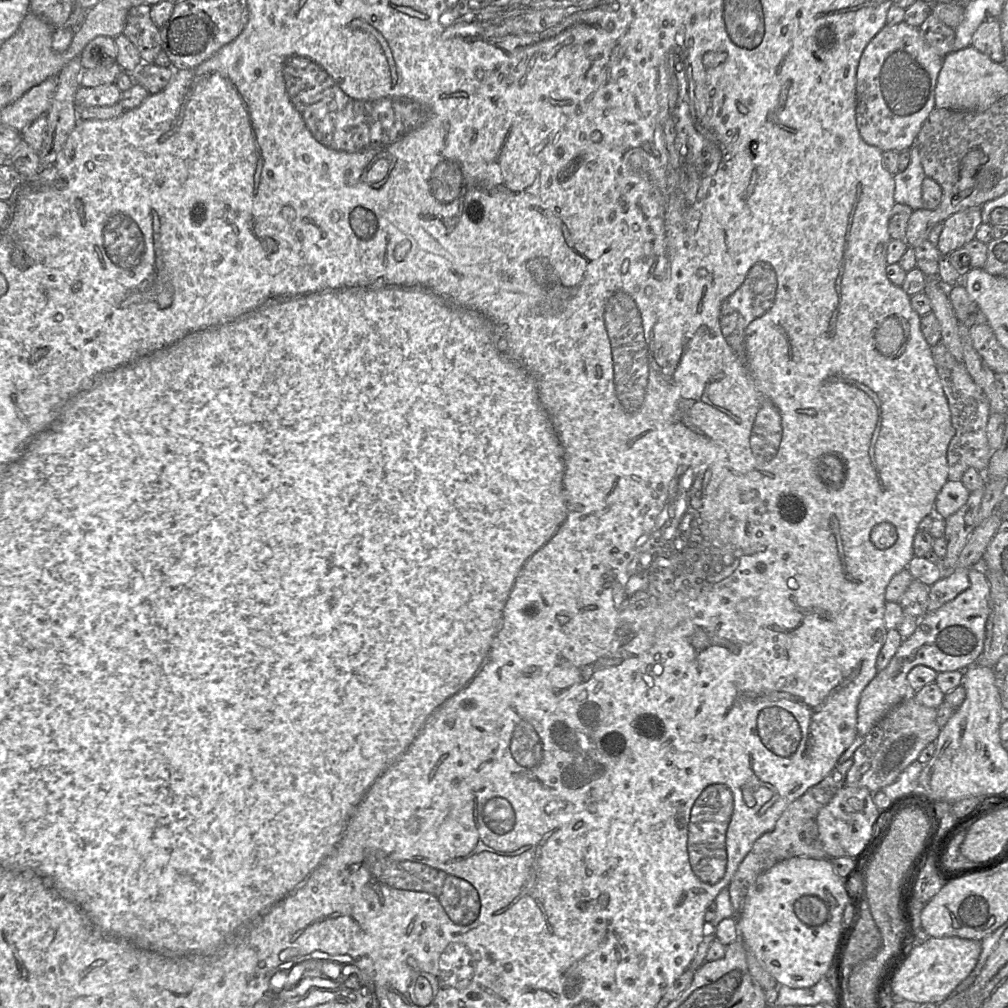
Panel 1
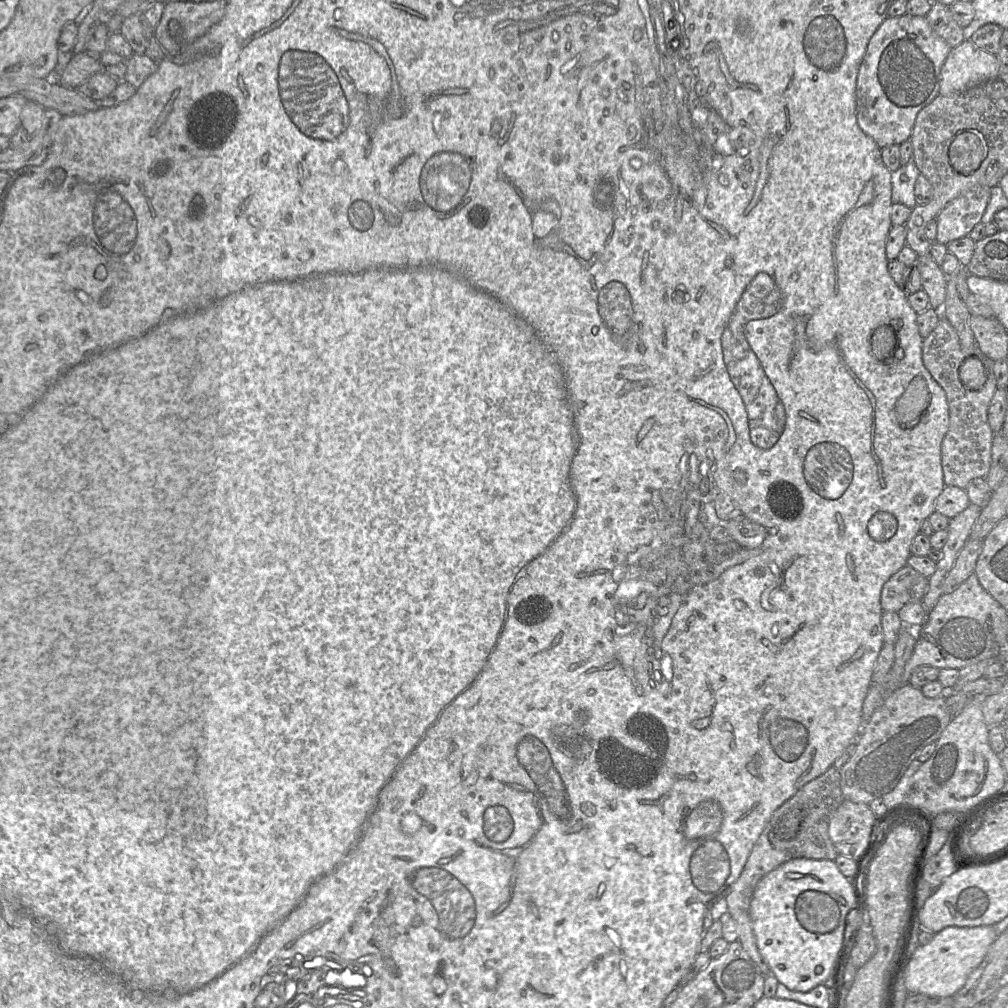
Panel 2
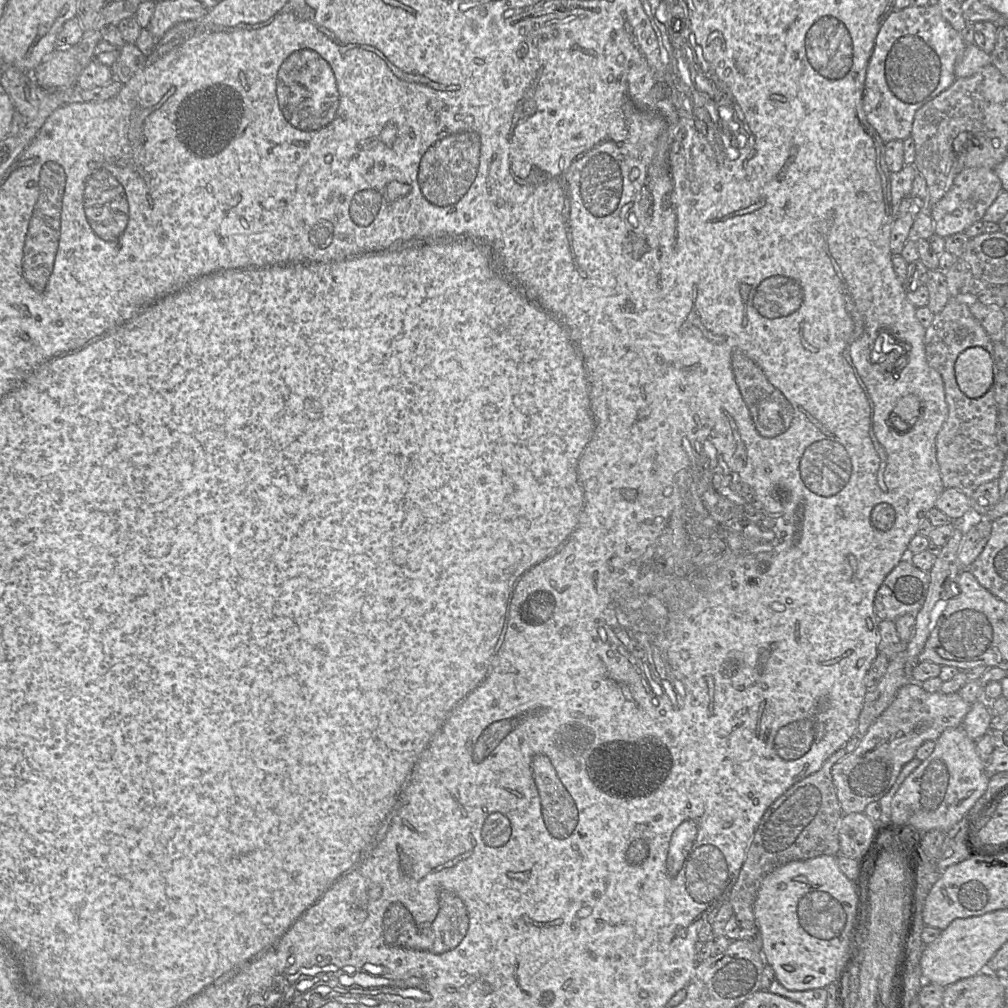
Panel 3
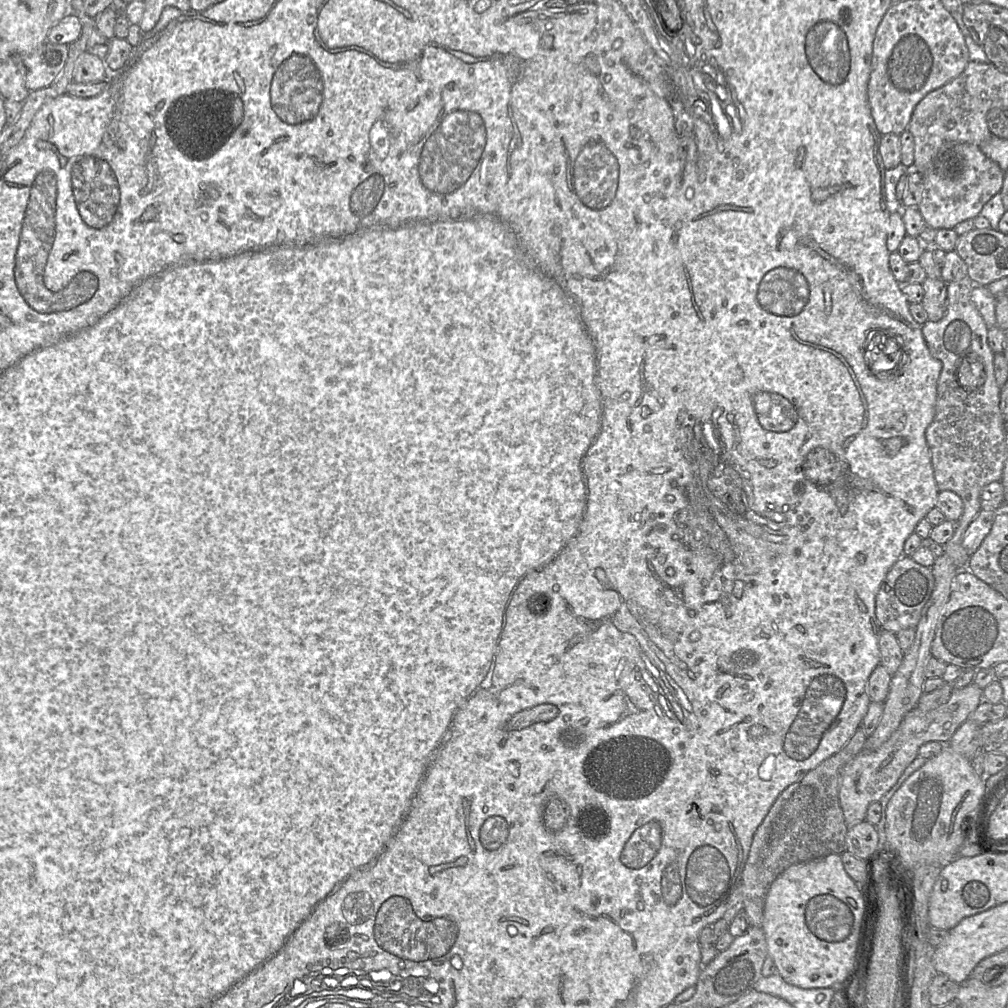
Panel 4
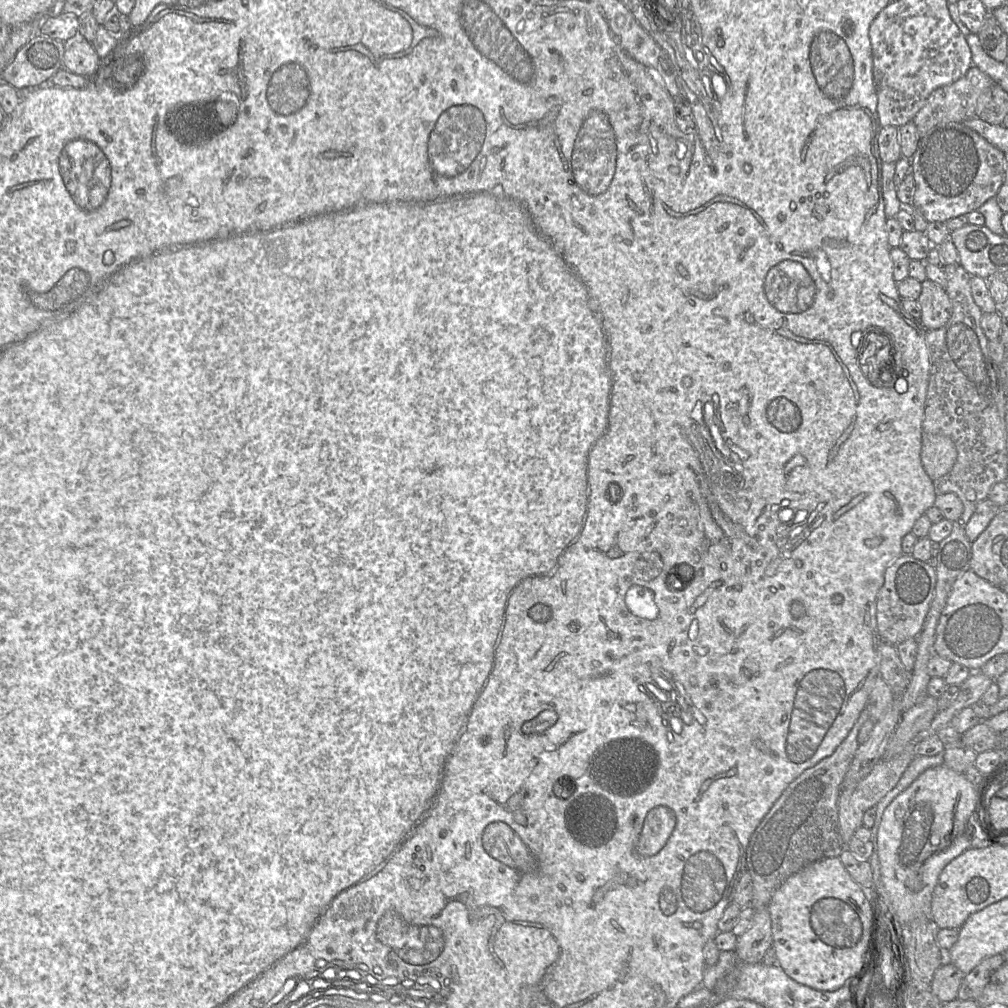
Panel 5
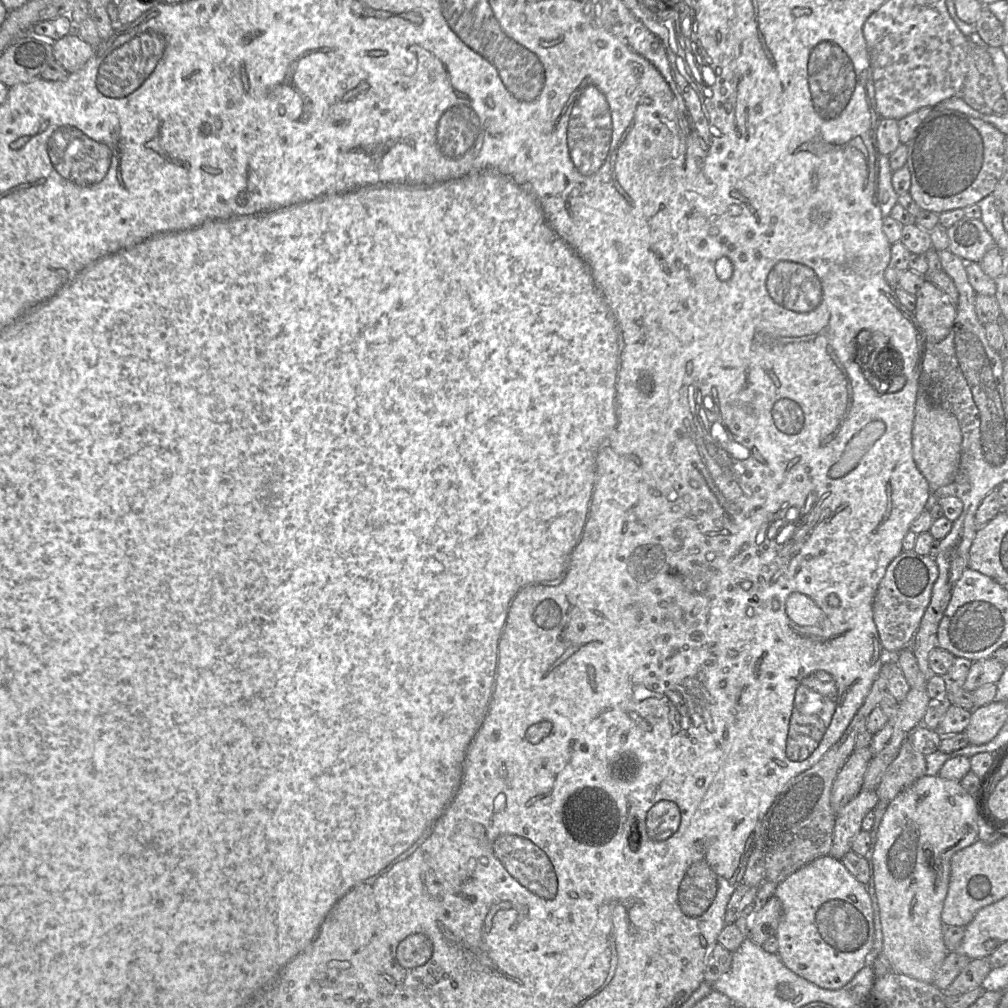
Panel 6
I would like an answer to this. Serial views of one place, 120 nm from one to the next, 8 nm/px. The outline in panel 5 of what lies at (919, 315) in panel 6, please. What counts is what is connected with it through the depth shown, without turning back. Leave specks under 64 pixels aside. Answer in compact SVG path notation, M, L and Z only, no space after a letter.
M929 279L922 282L917 302L921 309L920 324L926 330L943 327L951 317L952 304L948 294L939 284Z

